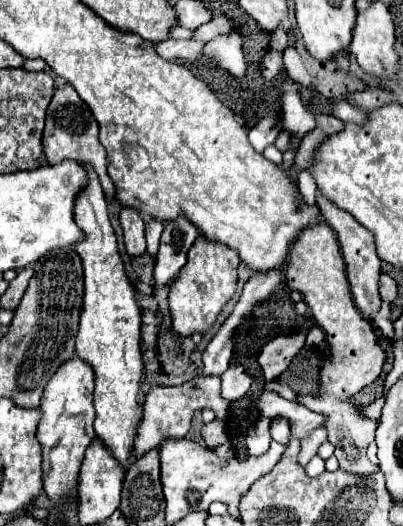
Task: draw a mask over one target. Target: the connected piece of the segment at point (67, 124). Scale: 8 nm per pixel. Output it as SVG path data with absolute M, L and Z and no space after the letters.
M64 84L56 88L46 110L46 128L42 140L44 140L44 154L50 166L62 162L62 158L70 158L76 162L90 162L100 178L102 174L106 174L106 154L98 140L98 122L92 116L88 104L74 90L74 86Z

